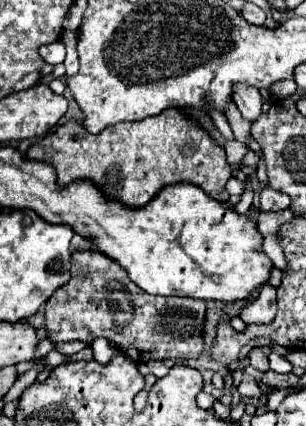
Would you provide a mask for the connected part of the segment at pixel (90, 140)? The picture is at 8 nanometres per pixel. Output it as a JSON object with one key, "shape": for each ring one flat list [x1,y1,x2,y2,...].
{"shape":[[177,107,143,121,111,125,99,135,85,133,79,121,71,121,31,145,27,157,51,163,57,169,57,183,61,187,75,179,91,179,109,199,123,201,129,207,147,205,165,185,179,181,199,185,209,197,227,201,225,184,232,177,223,147]]}

